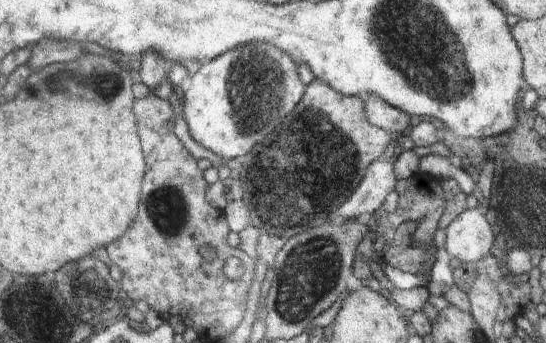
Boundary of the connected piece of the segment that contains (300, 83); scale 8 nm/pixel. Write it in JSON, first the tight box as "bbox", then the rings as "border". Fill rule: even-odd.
{"bbox":[183,45,307,159],"border":[[[271,45],[235,47],[234,50],[226,51],[225,54],[219,54],[217,58],[198,65],[193,70],[184,95],[183,116],[190,127],[190,135],[203,147],[211,150],[213,155],[223,159],[233,159],[237,155],[243,157],[251,153],[251,149],[265,135],[269,135],[303,97],[307,79],[303,79],[303,67],[299,65],[300,63],[293,63],[287,57],[287,51],[279,51]]]}

